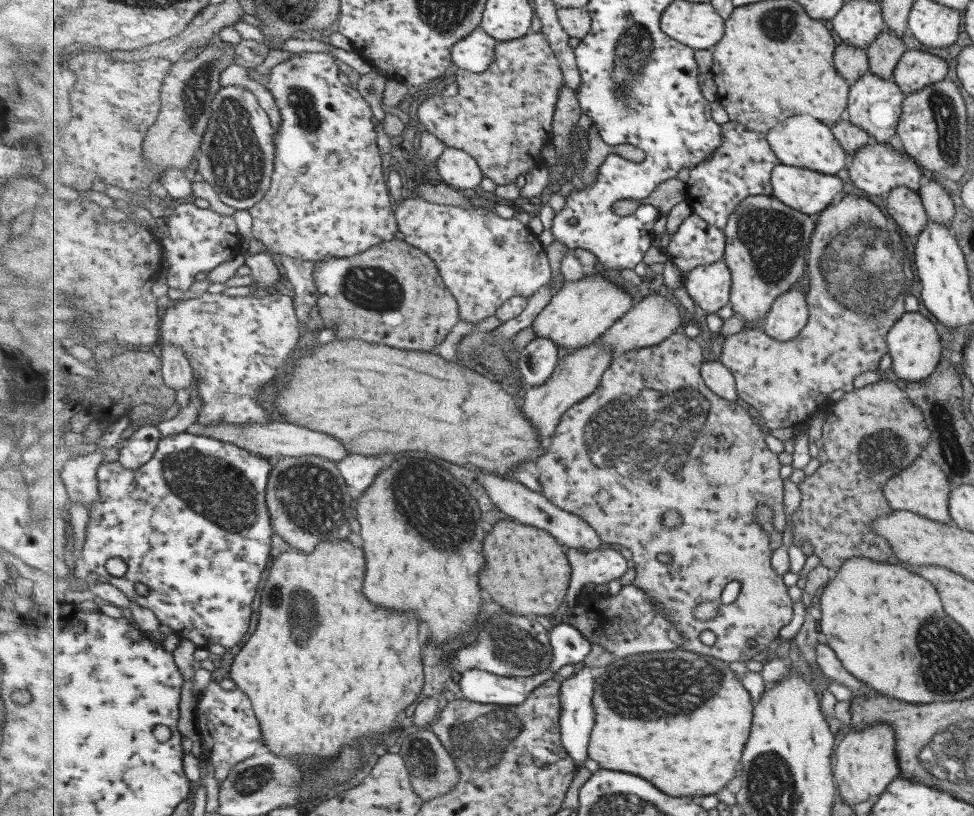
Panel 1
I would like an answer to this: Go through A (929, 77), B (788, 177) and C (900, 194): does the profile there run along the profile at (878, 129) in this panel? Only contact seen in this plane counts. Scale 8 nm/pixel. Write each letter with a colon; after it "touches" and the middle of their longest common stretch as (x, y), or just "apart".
A: touches (897, 86)
B: apart
C: apart

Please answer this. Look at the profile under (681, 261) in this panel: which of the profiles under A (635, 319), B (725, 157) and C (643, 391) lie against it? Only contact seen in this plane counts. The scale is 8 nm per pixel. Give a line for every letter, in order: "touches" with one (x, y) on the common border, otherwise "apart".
A: apart
B: touches (706, 221)
C: apart

